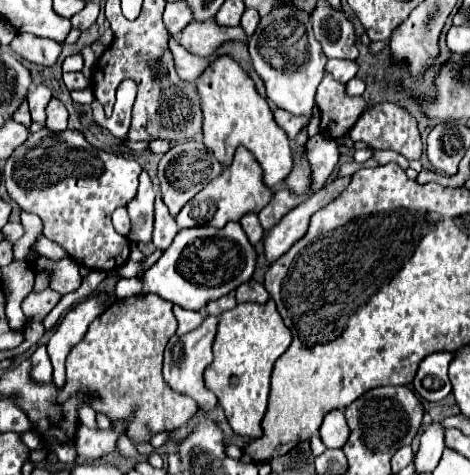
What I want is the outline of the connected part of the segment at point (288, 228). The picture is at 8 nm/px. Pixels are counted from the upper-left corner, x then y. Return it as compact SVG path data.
M337 178L331 184L317 190L311 198L301 202L297 208L287 212L279 224L275 224L263 238L263 252L269 264L273 264L277 258L281 258L305 232L309 226L309 218L325 208L331 200L335 200L345 186L349 184L349 178Z

